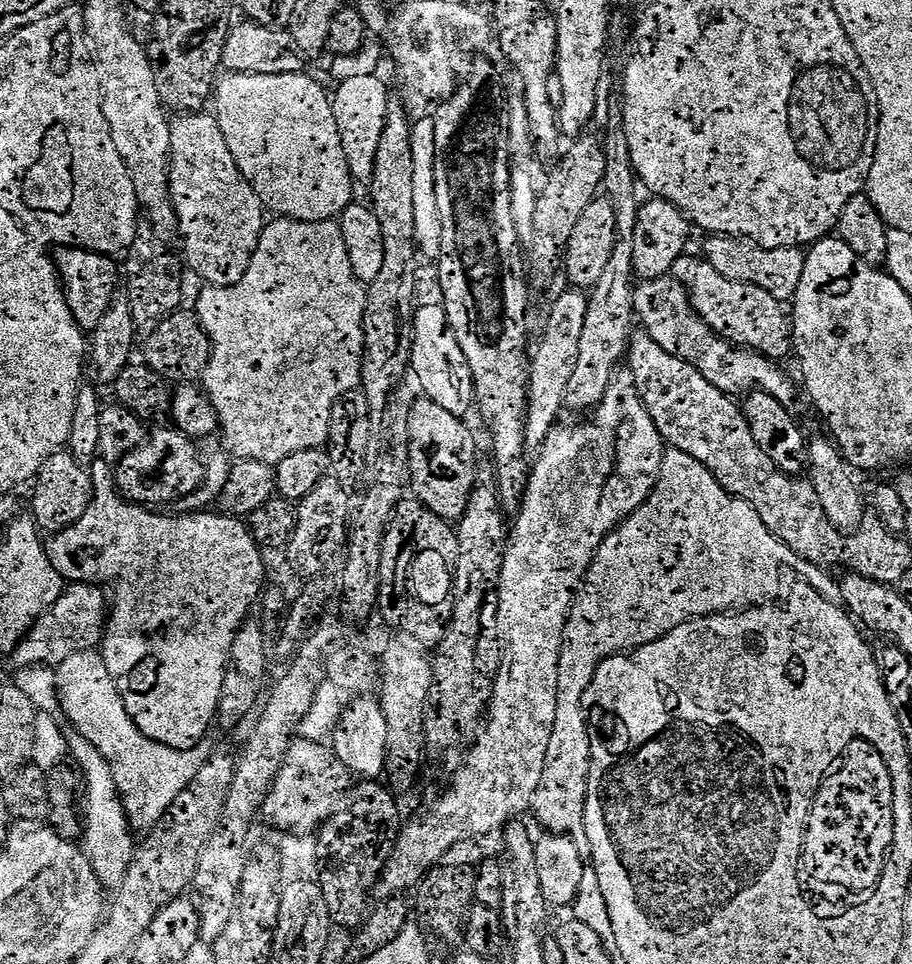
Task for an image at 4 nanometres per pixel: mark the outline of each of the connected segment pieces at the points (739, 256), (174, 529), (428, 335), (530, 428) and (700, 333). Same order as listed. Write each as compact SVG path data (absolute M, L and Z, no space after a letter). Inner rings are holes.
M716 234L708 238L704 246L704 258L726 278L746 282L774 294L782 302L795 297L798 282L802 282L805 253L798 248L763 248L742 236Z
M93 467L91 473L95 488L86 514L82 514L82 518L78 518L78 522L74 522L69 528L63 528L61 532L55 533L51 537L52 544L50 540L47 545L48 557L65 581L78 584L87 584L92 581L100 586L112 584L113 593L111 592L108 623L102 641L102 655L106 662L106 670L110 670L110 678L114 678L114 686L118 686L118 694L122 694L126 714L130 714L134 726L138 726L138 730L142 734L146 734L146 738L150 738L162 746L170 746L174 750L185 752L187 748L194 748L205 739L204 735L207 734L208 727L211 724L213 726L217 719L219 699L222 696L223 674L226 670L231 643L234 642L235 634L239 631L240 625L249 617L248 611L251 610L252 603L255 600L257 603L258 597L265 587L264 560L260 557L261 545L249 532L249 527L243 519L221 514L219 511L217 511L218 513L192 512L189 516L163 516L160 510L153 510L151 507L125 500L113 487L113 477L107 467ZM88 564L97 564L97 568L92 568L88 572Z
M421 303L412 317L412 362L411 375L416 375L420 388L427 399L438 402L444 410L461 418L473 411L476 393L472 387L470 366L466 362L466 354L462 354L462 346L454 336L454 330L448 321L448 315L439 303Z
M567 290L552 304L548 312L548 325L544 328L544 337L540 345L530 356L528 370L528 413L526 414L525 449L538 450L546 442L550 430L561 419L560 411L565 411L567 386L578 361L582 328L586 323L589 297L580 290Z
M675 275L659 276L653 280L645 280L635 285L633 306L635 315L642 323L643 331L647 332L666 354L674 354L698 369L704 377L718 390L722 390L733 398L743 397L757 390L768 392L778 398L781 404L791 405L792 384L786 373L780 369L779 363L767 356L753 352L751 348L742 348L731 340L719 336L710 325L694 310L688 292L678 282Z

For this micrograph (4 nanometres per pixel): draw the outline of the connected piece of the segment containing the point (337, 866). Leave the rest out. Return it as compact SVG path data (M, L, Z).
M372 778L360 783L351 789L346 802L341 803L336 813L318 829L318 883L332 915L332 923L337 929L356 930L365 921L366 909L369 907L368 895L369 898L373 895L376 881L392 856L402 827L400 808L392 797L393 789L383 783L380 785Z

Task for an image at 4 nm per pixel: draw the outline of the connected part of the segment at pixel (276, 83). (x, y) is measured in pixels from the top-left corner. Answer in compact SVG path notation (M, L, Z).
M303 71L258 75L229 73L217 83L214 115L238 162L238 170L250 182L254 194L258 194L269 213L302 222L336 220L354 202L354 181L334 118L332 96L318 81L304 75Z

